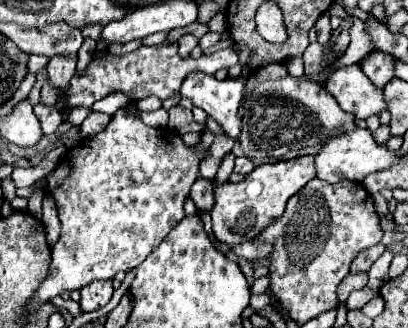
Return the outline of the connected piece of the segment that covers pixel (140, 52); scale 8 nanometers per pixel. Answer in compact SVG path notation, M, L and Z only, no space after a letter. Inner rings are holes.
M169 43L169 45L153 45L153 47L139 47L133 53L127 55L111 55L109 51L91 59L91 63L87 65L87 69L73 77L69 81L69 87L63 91L63 105L65 107L75 107L75 105L83 105L83 107L91 107L95 101L107 97L109 93L121 91L125 93L131 101L139 101L145 99L149 95L159 97L161 101L165 101L171 95L177 95L181 89L181 83L185 81L185 77L191 72L200 71L215 75L217 69L221 67L233 67L239 63L237 53L229 47L229 49L219 49L211 55L202 55L198 59L192 57L179 57L177 53L177 43Z

